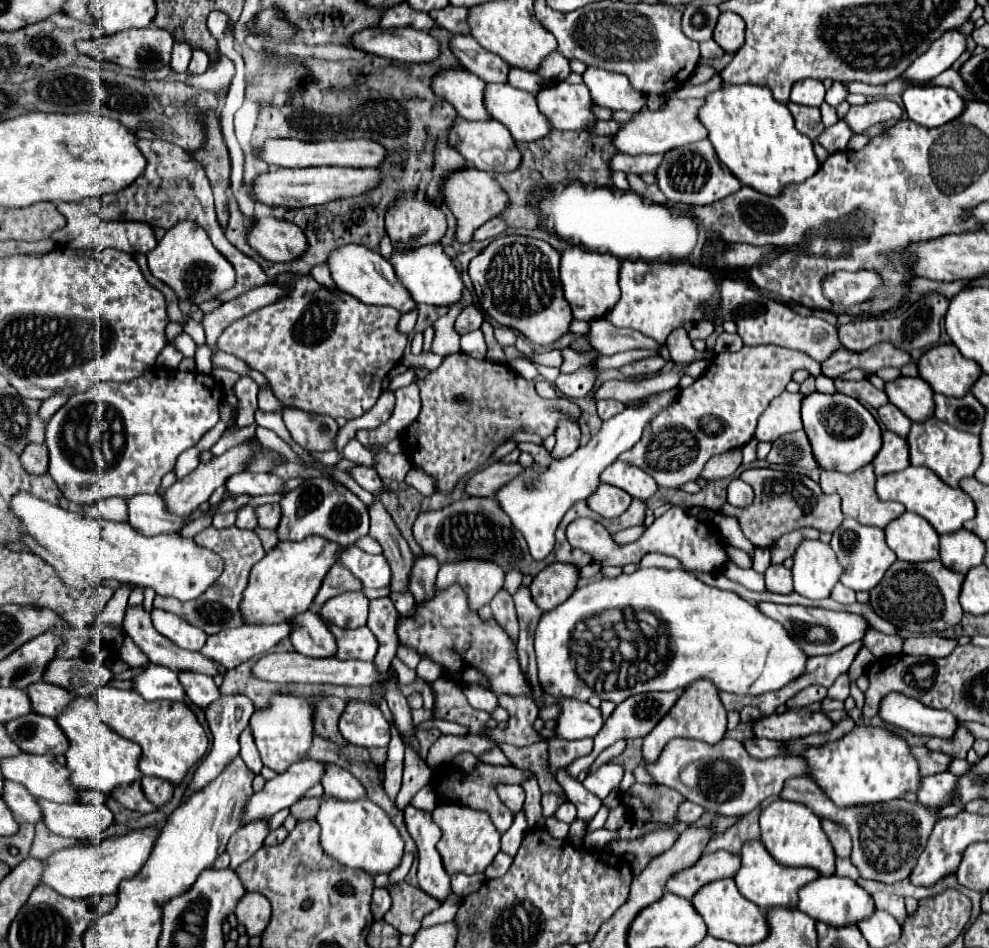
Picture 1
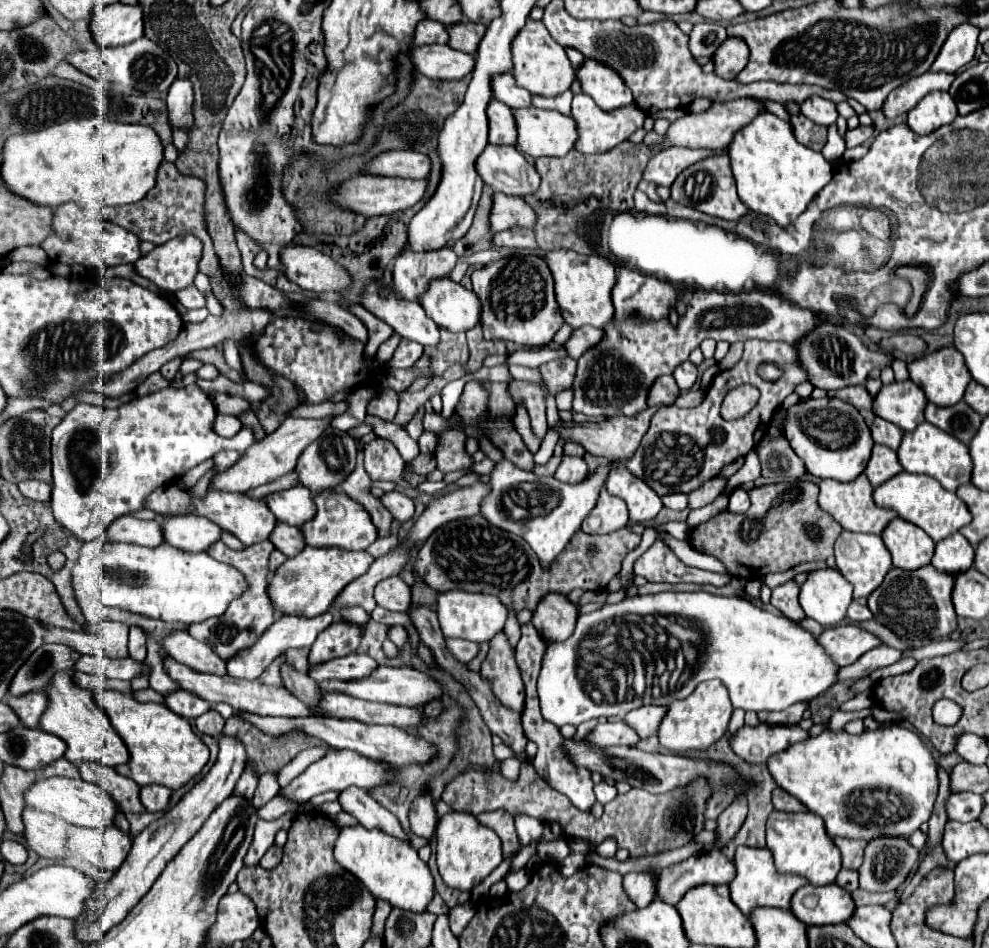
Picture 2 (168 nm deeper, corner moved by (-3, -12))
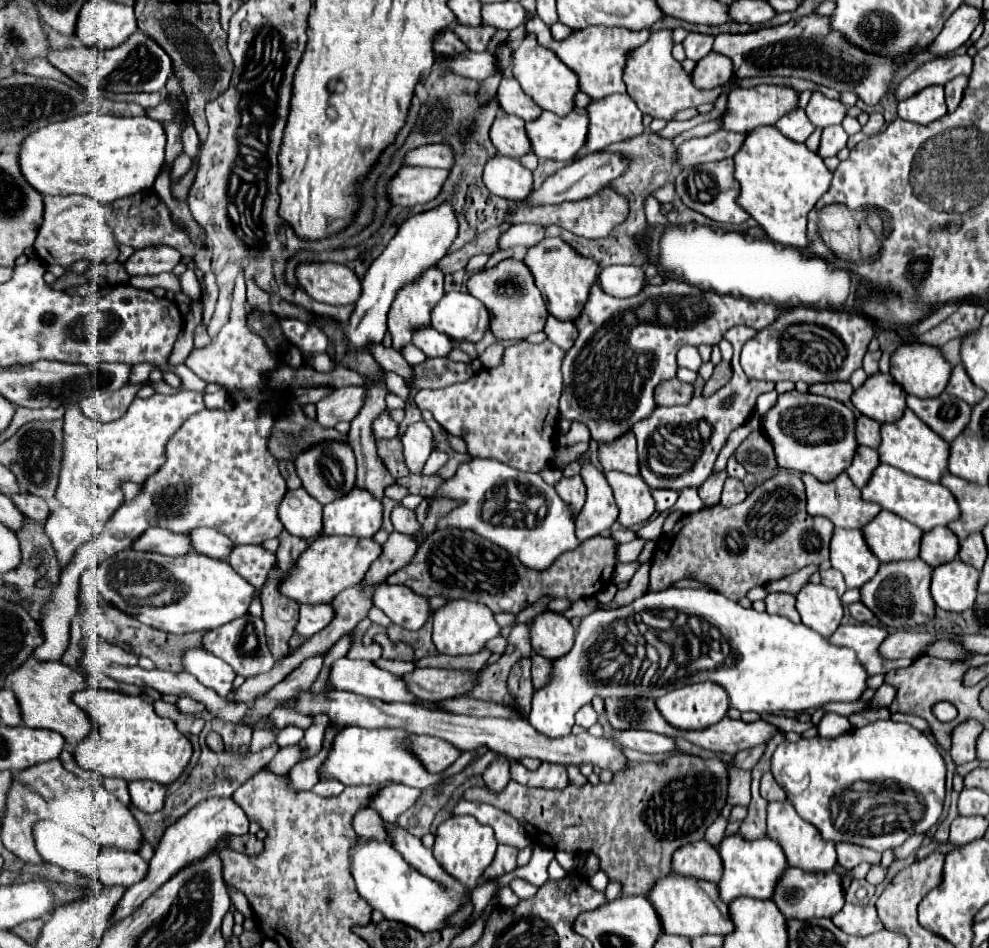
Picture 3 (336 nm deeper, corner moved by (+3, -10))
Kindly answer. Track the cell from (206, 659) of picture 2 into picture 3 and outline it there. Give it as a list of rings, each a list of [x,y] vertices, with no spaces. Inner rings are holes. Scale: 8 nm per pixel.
[[[198,648],[188,650],[184,654],[184,668],[186,672],[194,674],[198,682],[216,690],[218,696],[226,698],[232,692],[232,682],[236,674],[232,672],[232,668],[228,668],[228,664],[224,664],[224,660],[218,660],[210,652]]]

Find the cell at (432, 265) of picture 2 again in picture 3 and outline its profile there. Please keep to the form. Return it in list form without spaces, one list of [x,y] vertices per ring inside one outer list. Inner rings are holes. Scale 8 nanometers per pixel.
[[[434,266],[434,268],[428,268],[418,282],[410,284],[410,286],[404,286],[396,296],[392,308],[390,308],[390,314],[388,314],[388,332],[392,336],[392,348],[396,352],[402,352],[402,348],[406,344],[412,344],[412,334],[424,326],[430,326],[430,314],[432,314],[432,308],[442,300],[444,296],[444,274]]]

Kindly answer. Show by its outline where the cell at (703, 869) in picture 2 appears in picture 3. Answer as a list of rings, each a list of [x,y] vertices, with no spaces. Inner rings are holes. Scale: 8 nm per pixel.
[[[698,840],[674,852],[672,870],[682,876],[718,882],[722,874],[722,860],[718,856],[718,850],[710,842]]]

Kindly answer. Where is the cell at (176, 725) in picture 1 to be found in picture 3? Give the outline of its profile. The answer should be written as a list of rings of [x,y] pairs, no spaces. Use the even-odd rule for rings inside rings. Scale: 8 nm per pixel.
[[[96,686],[74,692],[72,702],[92,720],[92,732],[72,750],[76,764],[82,768],[102,776],[122,778],[126,782],[144,778],[164,786],[172,784],[186,768],[192,756],[192,744],[184,734],[178,732],[172,720],[160,718],[150,702]]]

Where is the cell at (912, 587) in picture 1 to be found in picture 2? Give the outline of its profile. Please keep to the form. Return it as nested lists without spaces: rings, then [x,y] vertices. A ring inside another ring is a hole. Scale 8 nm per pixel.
[[[932,564],[918,570],[900,570],[892,568],[882,586],[868,596],[868,608],[874,614],[874,620],[890,628],[898,638],[922,646],[926,642],[946,638],[958,628],[958,616],[954,614],[954,604],[950,592],[954,590],[954,576],[938,572]]]

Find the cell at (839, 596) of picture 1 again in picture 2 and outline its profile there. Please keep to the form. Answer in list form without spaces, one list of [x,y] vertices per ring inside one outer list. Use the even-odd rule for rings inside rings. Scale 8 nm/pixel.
[[[852,600],[850,608],[848,608],[848,618],[850,618],[850,620],[870,620],[872,614],[870,614],[868,606],[862,606],[862,604],[858,604],[856,600]]]

